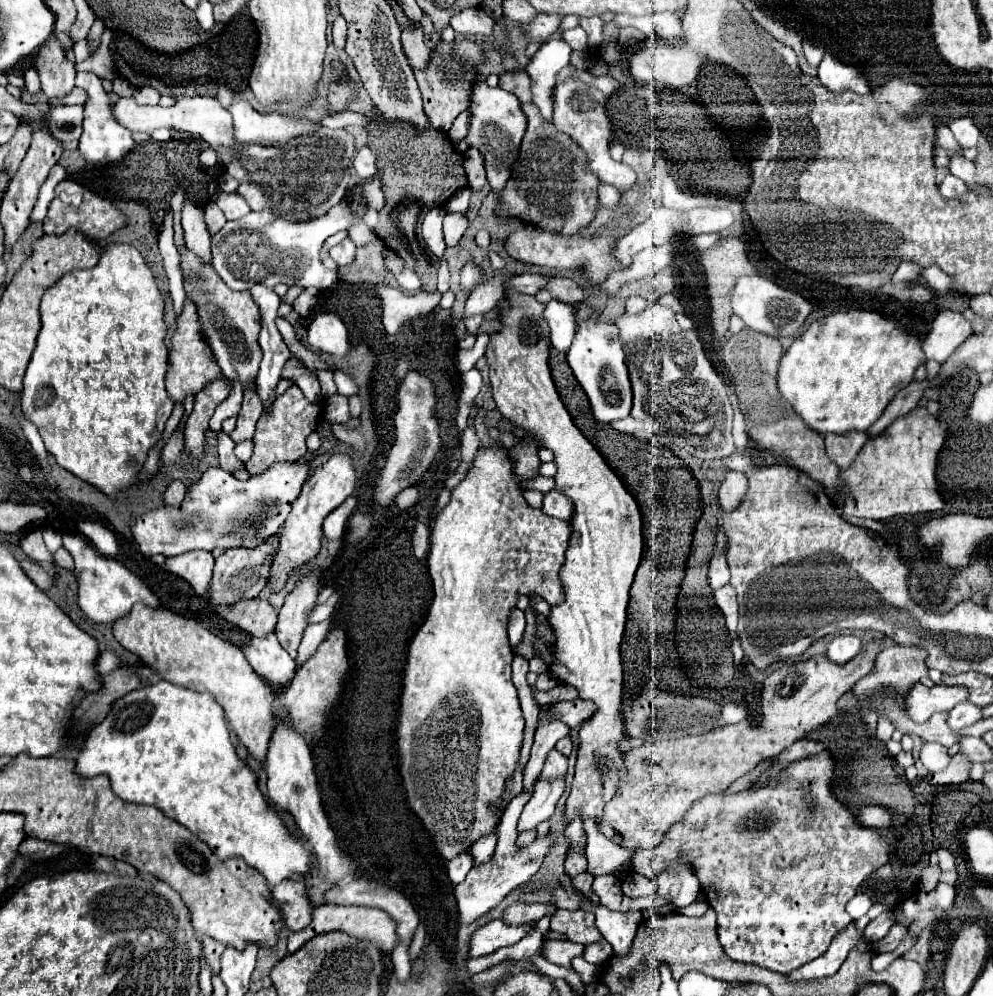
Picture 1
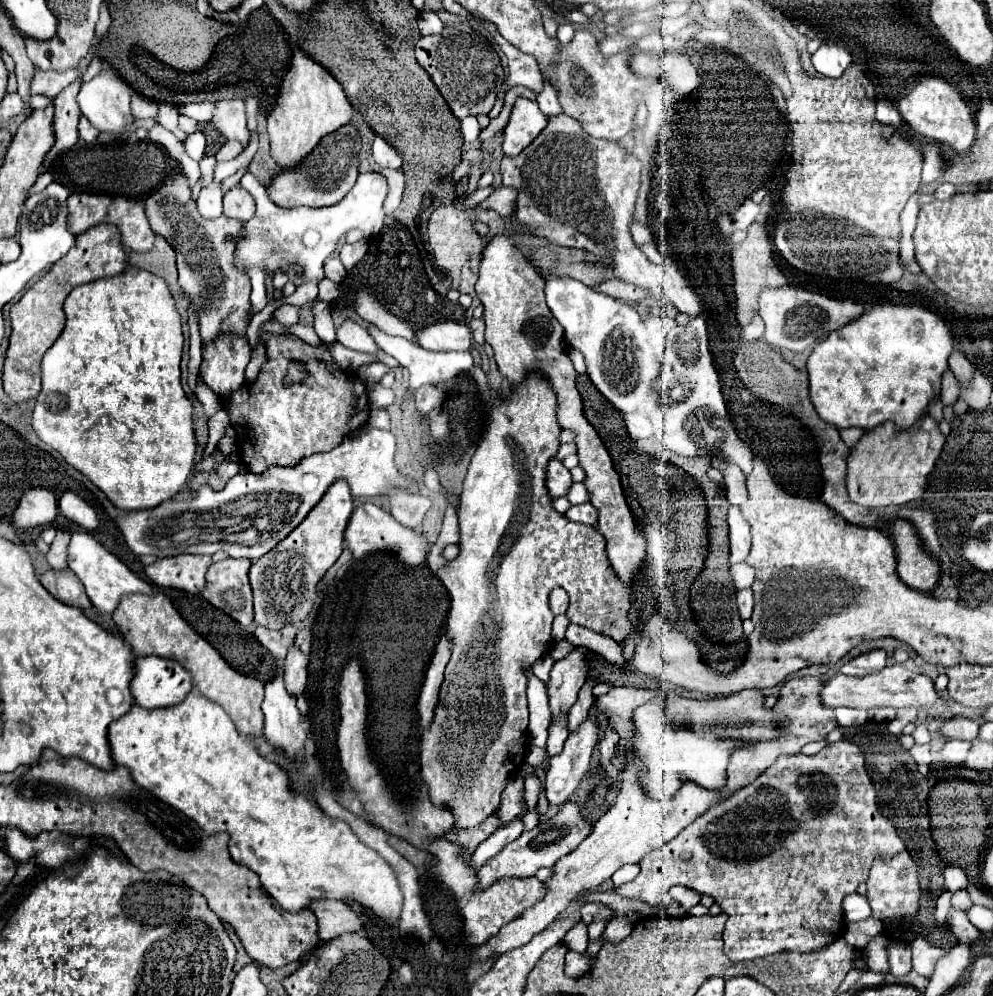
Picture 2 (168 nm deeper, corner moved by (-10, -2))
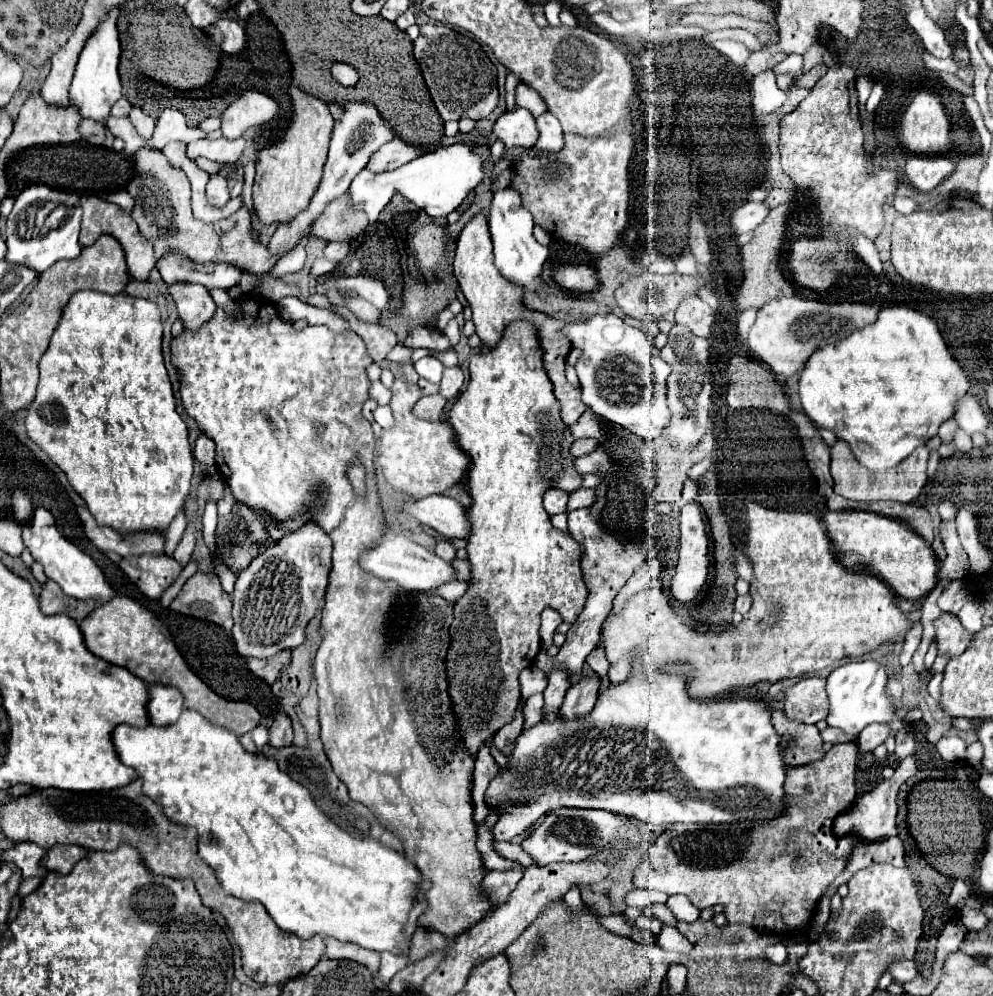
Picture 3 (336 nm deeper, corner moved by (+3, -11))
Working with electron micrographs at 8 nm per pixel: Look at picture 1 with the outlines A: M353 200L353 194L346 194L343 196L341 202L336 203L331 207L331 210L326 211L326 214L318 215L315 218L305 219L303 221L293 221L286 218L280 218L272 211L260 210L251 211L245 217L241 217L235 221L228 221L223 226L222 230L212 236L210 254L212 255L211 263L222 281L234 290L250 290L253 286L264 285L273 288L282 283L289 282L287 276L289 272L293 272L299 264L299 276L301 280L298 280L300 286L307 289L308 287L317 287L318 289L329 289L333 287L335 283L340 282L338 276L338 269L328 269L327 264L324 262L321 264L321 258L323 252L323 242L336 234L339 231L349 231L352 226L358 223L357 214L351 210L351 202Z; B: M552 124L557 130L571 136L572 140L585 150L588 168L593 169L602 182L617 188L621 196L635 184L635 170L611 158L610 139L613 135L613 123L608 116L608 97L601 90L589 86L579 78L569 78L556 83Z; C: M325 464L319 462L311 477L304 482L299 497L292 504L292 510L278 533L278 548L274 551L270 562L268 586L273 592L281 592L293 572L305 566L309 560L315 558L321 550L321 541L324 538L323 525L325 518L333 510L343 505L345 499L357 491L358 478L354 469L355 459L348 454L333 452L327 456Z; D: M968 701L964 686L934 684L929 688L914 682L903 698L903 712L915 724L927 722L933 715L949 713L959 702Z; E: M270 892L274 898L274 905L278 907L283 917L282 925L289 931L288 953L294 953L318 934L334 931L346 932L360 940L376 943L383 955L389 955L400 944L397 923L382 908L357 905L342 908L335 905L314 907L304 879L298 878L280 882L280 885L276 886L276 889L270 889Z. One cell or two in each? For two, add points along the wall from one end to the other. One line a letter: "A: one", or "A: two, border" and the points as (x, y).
A: one
B: one
C: one
D: one
E: two, border (314, 907), (308, 924), (298, 931), (291, 930), (289, 932)

